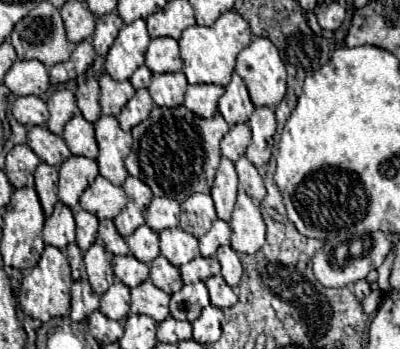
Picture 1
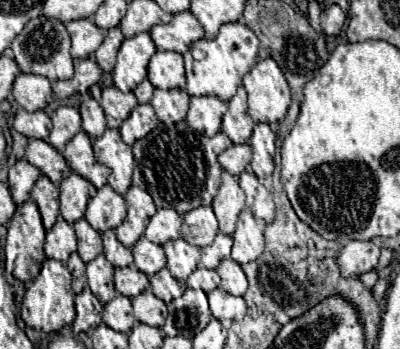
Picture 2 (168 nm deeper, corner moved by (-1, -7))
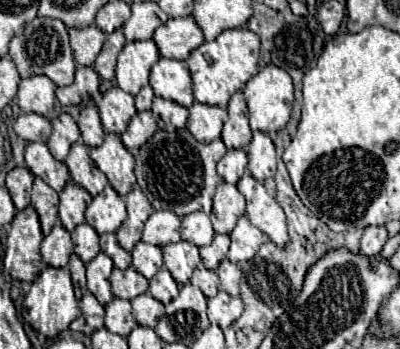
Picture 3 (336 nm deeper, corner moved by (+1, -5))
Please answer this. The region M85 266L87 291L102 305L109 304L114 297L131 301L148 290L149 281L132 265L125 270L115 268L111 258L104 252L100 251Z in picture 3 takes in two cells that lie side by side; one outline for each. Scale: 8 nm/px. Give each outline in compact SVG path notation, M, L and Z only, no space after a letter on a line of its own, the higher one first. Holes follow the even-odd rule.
M100 251L99 254L96 255L96 258L85 263L85 266L87 291L90 291L100 304L109 304L112 298L114 298L110 276L115 267L111 258Z
M132 265L125 270L113 268L110 282L114 297L130 301L140 294L145 294L149 287L147 278L142 277Z

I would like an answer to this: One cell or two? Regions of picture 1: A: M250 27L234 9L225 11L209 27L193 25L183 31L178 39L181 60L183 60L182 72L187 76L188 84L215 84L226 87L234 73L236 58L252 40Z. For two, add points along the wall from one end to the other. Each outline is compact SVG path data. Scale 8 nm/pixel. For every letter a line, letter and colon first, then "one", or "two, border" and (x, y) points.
A: one

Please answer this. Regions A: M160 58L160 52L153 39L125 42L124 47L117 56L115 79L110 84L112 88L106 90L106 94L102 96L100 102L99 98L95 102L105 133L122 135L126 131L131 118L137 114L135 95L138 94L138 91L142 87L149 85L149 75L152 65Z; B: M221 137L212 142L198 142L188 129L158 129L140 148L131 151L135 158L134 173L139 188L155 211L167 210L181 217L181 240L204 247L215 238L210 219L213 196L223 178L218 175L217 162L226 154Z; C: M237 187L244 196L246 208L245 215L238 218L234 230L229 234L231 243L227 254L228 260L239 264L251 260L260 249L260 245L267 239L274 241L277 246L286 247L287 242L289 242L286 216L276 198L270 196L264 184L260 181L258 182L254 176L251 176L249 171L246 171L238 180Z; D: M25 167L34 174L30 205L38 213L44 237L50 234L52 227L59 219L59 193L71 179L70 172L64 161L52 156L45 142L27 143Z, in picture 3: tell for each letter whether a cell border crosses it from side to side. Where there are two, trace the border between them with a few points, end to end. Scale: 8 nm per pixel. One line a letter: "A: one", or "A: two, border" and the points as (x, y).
A: two, border (113, 83), (124, 90), (134, 95)
B: two, border (209, 214), (202, 209), (198, 209), (181, 217)
C: two, border (245, 214), (249, 221), (267, 238)
D: two, border (35, 177), (43, 179), (58, 193)

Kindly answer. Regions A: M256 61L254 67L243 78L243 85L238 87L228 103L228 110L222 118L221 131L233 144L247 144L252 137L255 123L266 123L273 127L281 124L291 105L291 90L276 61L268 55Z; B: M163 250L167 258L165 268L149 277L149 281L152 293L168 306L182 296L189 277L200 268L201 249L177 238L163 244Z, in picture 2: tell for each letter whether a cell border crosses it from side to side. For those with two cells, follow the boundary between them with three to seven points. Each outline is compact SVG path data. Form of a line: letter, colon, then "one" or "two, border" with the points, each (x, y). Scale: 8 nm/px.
A: two, border (243, 85), (246, 92), (246, 111), (255, 122)
B: two, border (165, 266), (175, 277), (185, 286)

